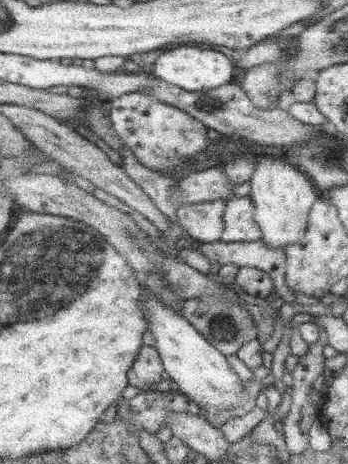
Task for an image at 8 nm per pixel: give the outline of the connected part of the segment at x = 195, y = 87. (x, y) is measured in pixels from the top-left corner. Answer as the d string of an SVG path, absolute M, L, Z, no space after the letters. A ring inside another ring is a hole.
M181 45L166 51L157 61L153 75L188 91L204 92L218 89L237 80L237 62L221 51L201 49L196 45Z

